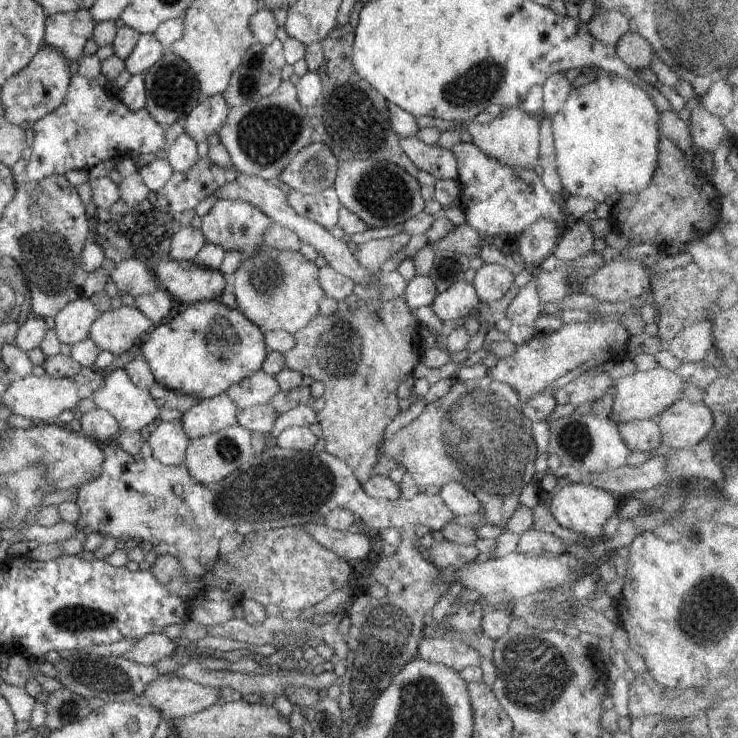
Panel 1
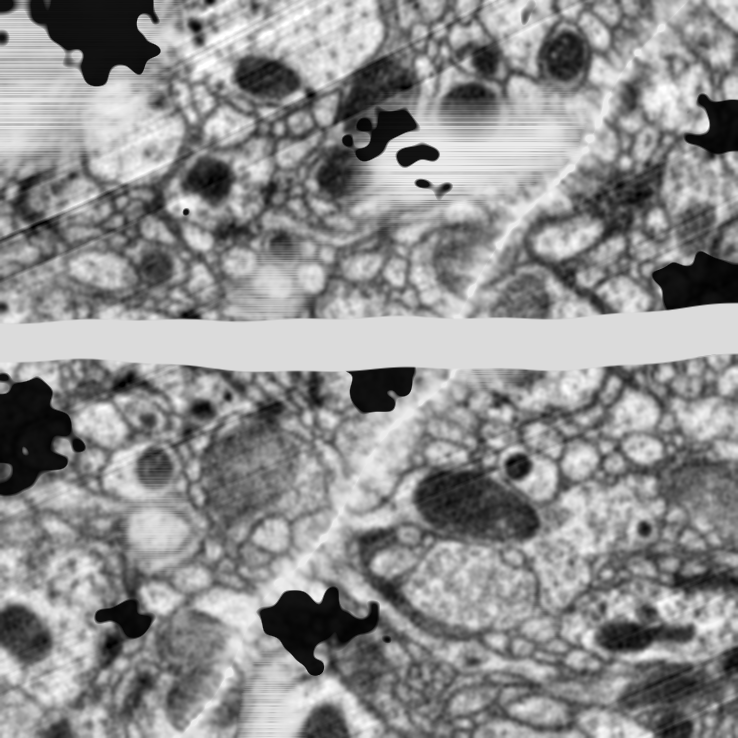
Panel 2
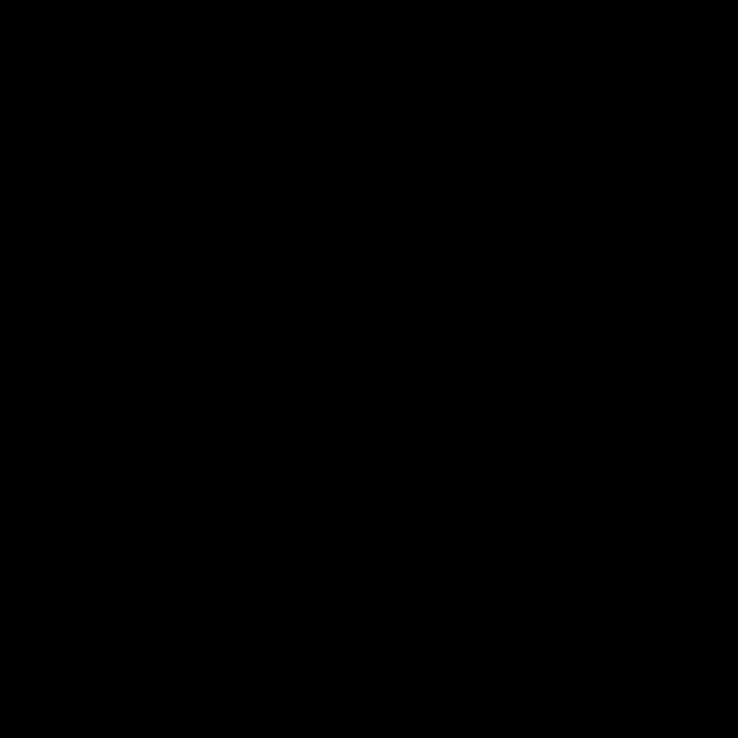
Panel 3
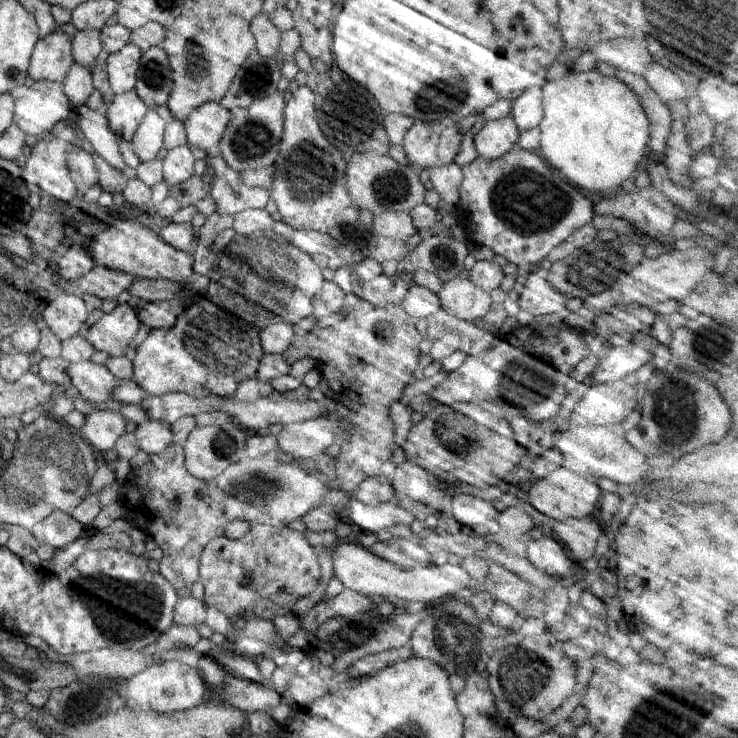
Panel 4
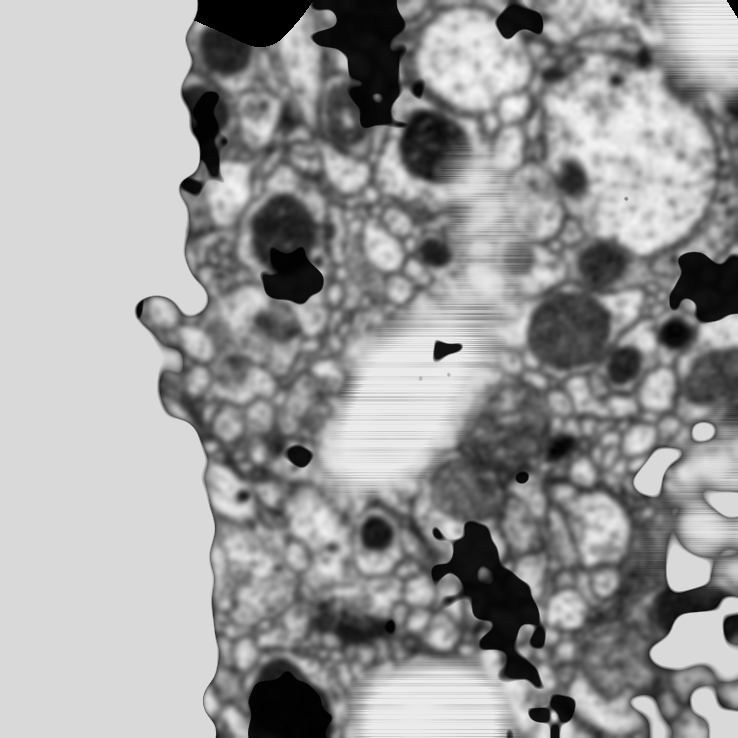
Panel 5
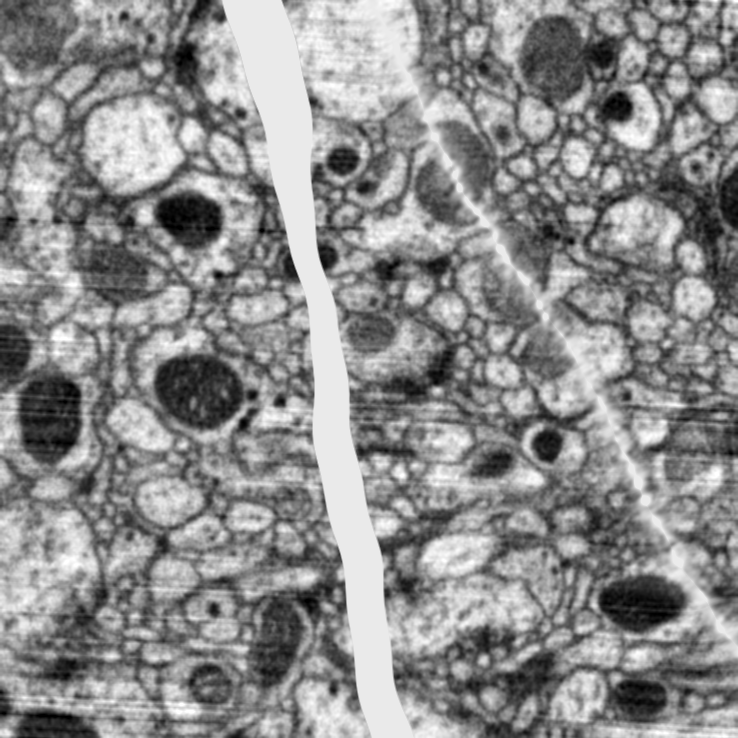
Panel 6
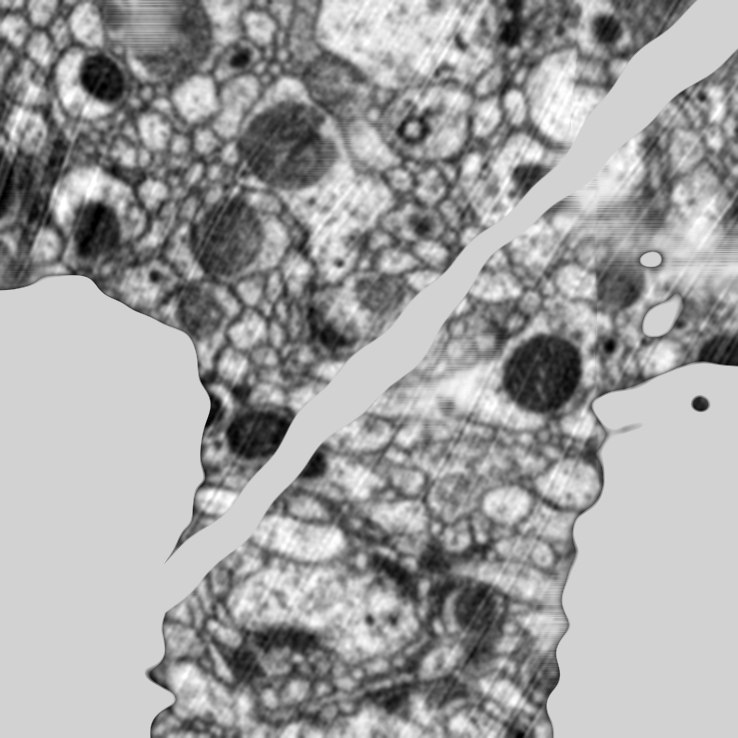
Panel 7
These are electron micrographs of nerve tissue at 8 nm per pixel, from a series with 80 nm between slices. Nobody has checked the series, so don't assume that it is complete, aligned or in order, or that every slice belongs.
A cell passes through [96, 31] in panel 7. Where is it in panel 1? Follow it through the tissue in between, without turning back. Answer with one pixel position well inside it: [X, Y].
[145, 53]

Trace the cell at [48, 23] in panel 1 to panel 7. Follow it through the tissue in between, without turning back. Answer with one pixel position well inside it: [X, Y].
[12, 28]

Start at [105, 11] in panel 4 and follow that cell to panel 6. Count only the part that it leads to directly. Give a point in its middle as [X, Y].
[668, 7]

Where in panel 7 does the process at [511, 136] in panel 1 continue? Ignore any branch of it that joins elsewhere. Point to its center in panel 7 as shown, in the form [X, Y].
[484, 116]

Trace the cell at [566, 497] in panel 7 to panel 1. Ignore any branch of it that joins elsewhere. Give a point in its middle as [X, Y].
[577, 507]

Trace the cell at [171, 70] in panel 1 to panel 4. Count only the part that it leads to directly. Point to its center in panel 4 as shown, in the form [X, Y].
[153, 79]

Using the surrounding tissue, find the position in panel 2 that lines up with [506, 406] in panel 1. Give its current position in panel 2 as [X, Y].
[225, 434]

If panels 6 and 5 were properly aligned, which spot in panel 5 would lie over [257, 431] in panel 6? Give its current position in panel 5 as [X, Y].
[275, 304]

